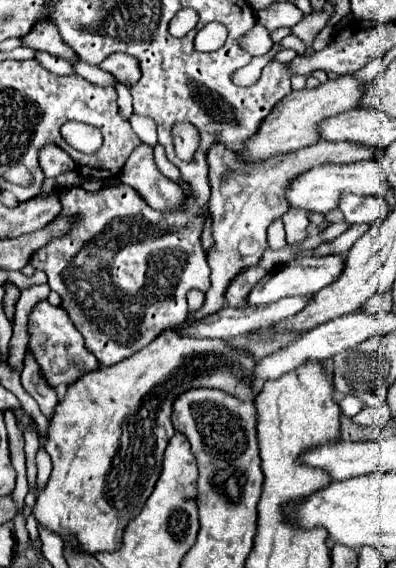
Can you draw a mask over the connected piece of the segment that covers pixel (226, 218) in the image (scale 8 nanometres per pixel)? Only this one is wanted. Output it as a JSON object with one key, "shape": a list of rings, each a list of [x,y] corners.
{"shape":[[[321,140],[313,146],[273,156],[271,164],[241,164],[241,160],[229,152],[225,146],[215,144],[209,154],[209,180],[211,180],[211,234],[213,246],[209,250],[211,266],[211,286],[205,292],[205,304],[193,314],[187,315],[187,322],[203,320],[219,312],[225,306],[225,292],[229,284],[247,268],[257,266],[261,254],[267,250],[267,228],[289,210],[285,192],[289,184],[303,172],[323,166],[323,164],[355,164],[361,160],[373,160],[377,156],[377,146],[365,146],[355,142],[327,142]]]}

